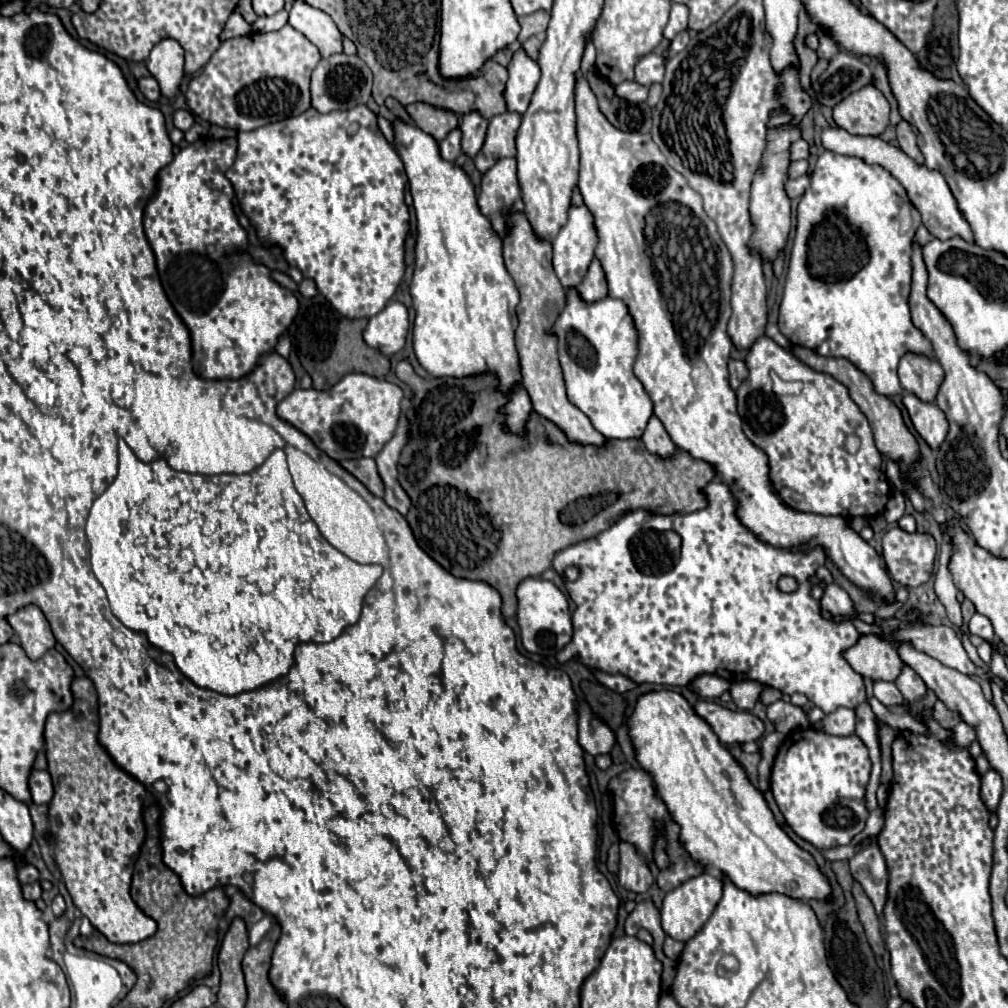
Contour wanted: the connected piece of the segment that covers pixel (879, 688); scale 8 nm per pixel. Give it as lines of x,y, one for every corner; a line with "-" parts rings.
874,680
874,696
884,704
884,706
898,706
902,704
902,694
898,692
894,682
884,682
884,680

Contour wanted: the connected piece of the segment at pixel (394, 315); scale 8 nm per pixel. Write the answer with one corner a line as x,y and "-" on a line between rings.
390,302
382,312
368,320
364,340
370,348
376,348
382,354
390,356
404,348
408,326
410,320
406,306
400,302

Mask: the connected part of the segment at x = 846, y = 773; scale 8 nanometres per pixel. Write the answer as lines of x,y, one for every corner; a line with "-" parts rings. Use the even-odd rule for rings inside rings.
808,728
786,736
772,768
770,790
788,826
818,850
826,850
850,844
864,830
868,818
864,792
870,768
868,750
856,734
842,738

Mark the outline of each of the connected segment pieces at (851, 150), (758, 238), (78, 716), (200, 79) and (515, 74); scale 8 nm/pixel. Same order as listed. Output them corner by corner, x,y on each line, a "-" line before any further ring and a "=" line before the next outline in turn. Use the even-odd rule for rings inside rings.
828,126
822,130
822,146
826,150
832,150
836,154
844,154
844,156
858,156
862,160
866,160
868,164
880,164
882,168
886,168
888,172
892,172
892,176
904,186
910,202
918,208
918,212
922,212
922,224
930,230
930,234
938,240
948,240
954,236
964,238
966,242
974,242
970,224
966,222
966,218
962,216
956,198
952,196
944,176
936,170
928,170
926,166
918,164
916,160
912,160
910,156
906,156
900,148
884,142
878,136
850,136
844,128
838,126
=
784,106
772,110
770,122
768,122
768,134
766,134
766,150
764,150
760,166
756,170
756,176
752,182
752,198
750,198
750,216
756,226
750,246
764,260
776,258
776,254
784,248
788,232
790,232
790,198
788,198
784,186
788,182
790,146
798,138
800,138
800,126
794,124
794,118
788,114
788,110
=
74,678
72,682
74,706
62,714
54,712
46,720
46,756
48,756
48,772
54,780
54,798
50,802
50,832
54,842
56,864
62,872
64,884
76,904
76,908
98,928
110,942
130,944
142,942
156,932
156,922
146,916
130,896
130,882
134,872
134,862
138,858
140,846
146,838
146,826
142,818
142,798
144,784
140,784
134,776
124,772
110,754
98,742
98,696
90,678
-
78,814
80,820
74,822
72,816
=
290,24
276,32
250,32
246,36
236,36
220,44
220,48
212,54
208,64
190,78
186,90
186,104
190,106
192,114
200,116
202,120
232,128
232,130
254,130
266,126
270,122
284,120
288,116
298,116
306,112
310,104
310,74
320,62
318,48
=
520,48
512,54
512,60
506,66
506,70
508,70
508,82
504,88
506,108
510,112
522,114
522,112
526,112
526,108
530,104
530,96
534,94
534,88
538,86
540,68

